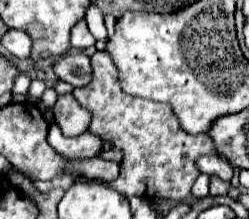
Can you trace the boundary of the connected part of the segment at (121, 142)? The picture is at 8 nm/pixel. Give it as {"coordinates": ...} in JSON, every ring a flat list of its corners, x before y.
{"coordinates":[[96,52,92,56,92,70,94,80,84,86,76,88,72,94,76,100,92,112,90,132,96,132,102,140,110,140,116,148,124,154,120,164,120,176,112,182,92,180,92,178,76,178,74,182,98,182,112,190,118,190,124,196,138,196,138,198,160,198,160,200,174,200,186,202,192,198,192,184,200,176,196,168,196,160,204,154,218,156,214,140,208,134,186,134,178,118,172,114,168,104,144,100,138,96,130,96,122,90,118,80,118,68,112,56,104,52]]}

